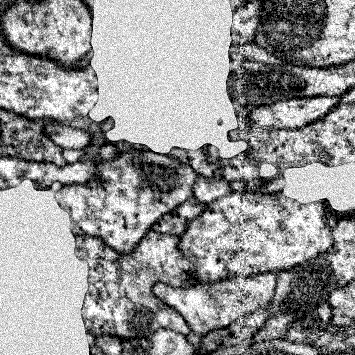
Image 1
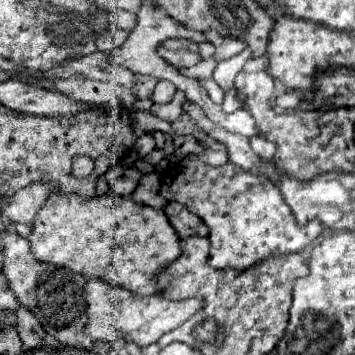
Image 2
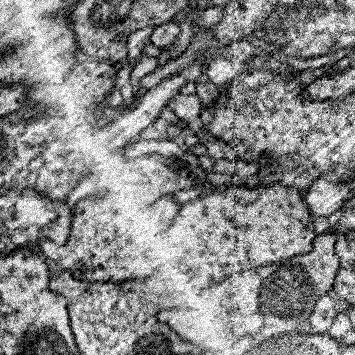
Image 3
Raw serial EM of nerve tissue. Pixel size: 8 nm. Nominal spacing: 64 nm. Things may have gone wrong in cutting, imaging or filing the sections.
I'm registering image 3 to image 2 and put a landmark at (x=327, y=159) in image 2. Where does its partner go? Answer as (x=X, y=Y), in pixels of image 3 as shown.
(x=33, y=169)

